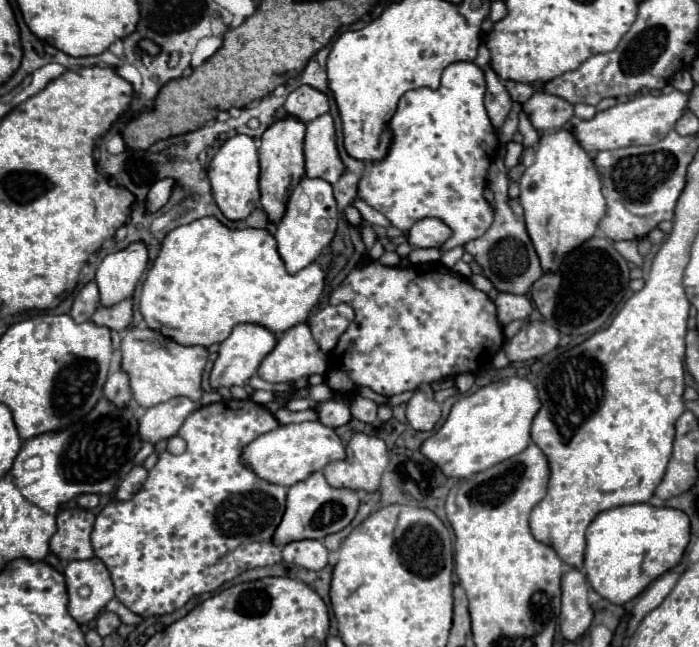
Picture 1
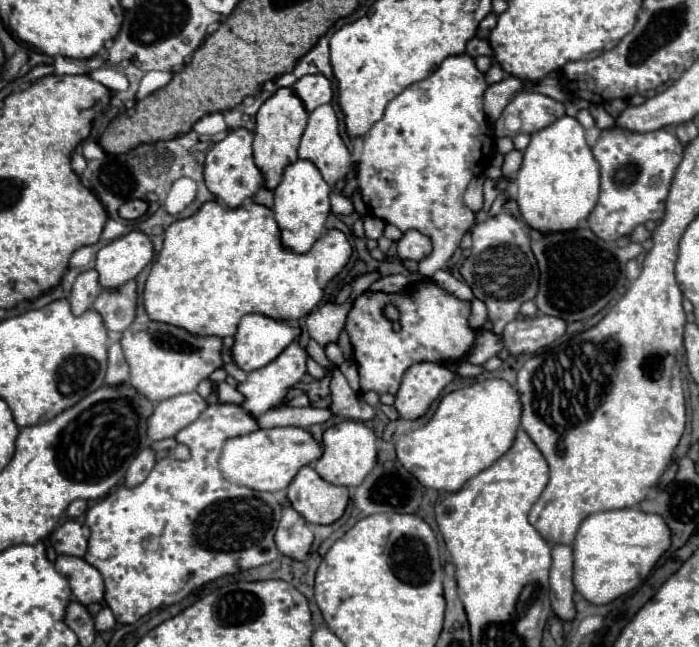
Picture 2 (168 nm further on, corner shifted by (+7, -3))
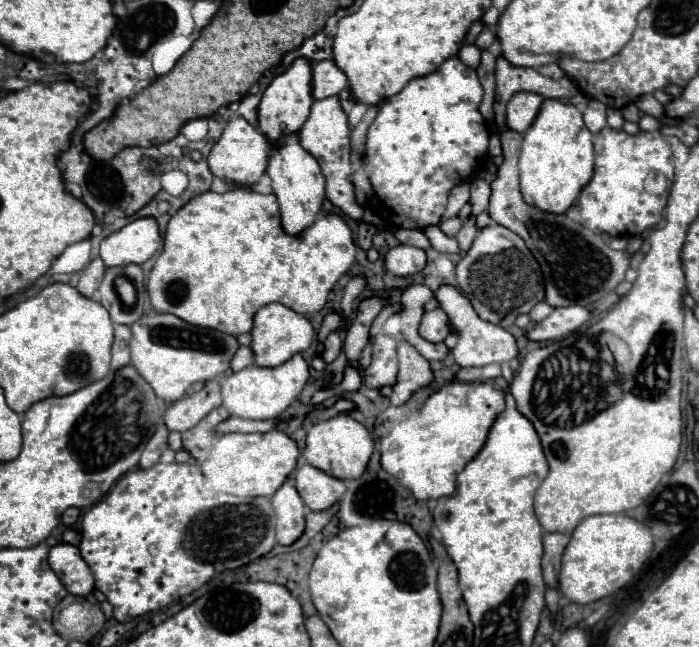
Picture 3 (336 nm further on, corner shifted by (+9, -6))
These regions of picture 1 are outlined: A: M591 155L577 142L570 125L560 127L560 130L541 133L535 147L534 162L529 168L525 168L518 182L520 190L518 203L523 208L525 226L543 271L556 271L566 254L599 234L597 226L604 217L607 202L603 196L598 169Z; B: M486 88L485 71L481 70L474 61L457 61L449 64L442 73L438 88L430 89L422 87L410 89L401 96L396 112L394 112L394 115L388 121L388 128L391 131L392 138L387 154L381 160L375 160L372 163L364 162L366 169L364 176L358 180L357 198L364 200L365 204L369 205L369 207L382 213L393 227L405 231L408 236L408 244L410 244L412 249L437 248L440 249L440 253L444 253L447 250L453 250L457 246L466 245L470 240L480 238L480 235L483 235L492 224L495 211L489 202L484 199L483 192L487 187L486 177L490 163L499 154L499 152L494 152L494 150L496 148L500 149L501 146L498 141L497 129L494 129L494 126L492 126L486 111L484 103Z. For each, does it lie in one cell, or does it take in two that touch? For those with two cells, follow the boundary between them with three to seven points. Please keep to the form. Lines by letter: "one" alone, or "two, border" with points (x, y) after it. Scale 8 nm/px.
A: one
B: two, border (406, 232), (418, 219), (437, 217), (451, 232), (439, 248)

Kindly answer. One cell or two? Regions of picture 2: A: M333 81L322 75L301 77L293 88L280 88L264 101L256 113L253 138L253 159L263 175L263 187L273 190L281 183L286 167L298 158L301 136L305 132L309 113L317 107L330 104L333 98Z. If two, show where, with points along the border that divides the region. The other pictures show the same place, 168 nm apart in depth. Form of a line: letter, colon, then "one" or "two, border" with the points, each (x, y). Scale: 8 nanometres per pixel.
A: two, border (292, 88), (291, 90), (309, 112)

